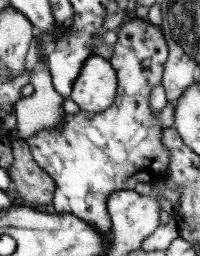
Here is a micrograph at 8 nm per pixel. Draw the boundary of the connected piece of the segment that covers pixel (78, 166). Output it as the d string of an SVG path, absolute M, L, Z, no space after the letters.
M128 17L116 31L118 40L108 60L116 73L117 89L110 108L103 113L87 113L79 110L74 115L65 115L63 125L54 131L38 131L28 137L29 152L39 169L42 169L55 186L52 201L54 212L71 213L94 226L102 236L111 236L111 223L106 209L106 198L114 191L133 190L136 183L151 186L163 182L163 174L168 166L168 149L162 145L162 130L173 127L174 103L168 102L157 117L150 114L148 103L150 90L161 84L163 65L167 59L167 48L160 27L147 19Z

